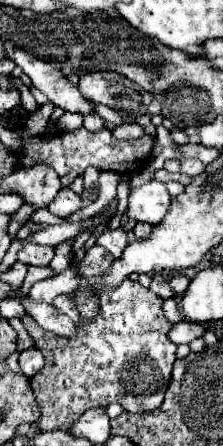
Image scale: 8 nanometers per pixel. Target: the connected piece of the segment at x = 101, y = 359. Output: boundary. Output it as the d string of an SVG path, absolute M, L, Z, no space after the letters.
M130 278L122 280L118 288L102 290L96 298L98 298L98 308L100 308L96 320L92 322L82 320L74 338L62 338L46 330L40 332L38 336L40 326L36 324L36 320L30 314L20 316L24 328L28 330L34 342L34 348L38 348L46 360L44 368L34 378L30 378L34 398L38 400L42 408L42 416L36 422L40 430L66 430L86 410L108 406L112 402L118 402L126 412L144 414L144 412L156 410L164 400L164 392L170 384L170 374L176 362L176 348L178 348L168 338L172 322L164 316L164 310L162 310L164 300L158 294L154 294L150 288L144 288L142 284Z

